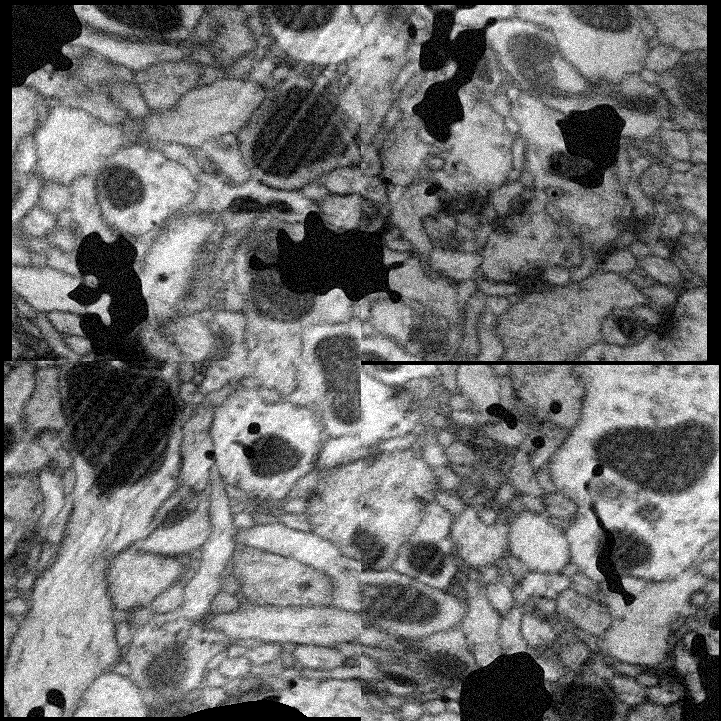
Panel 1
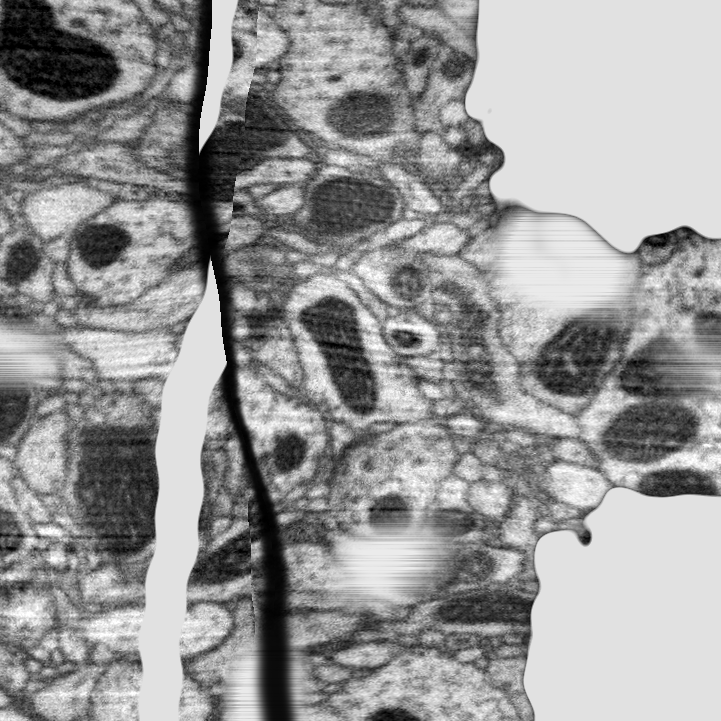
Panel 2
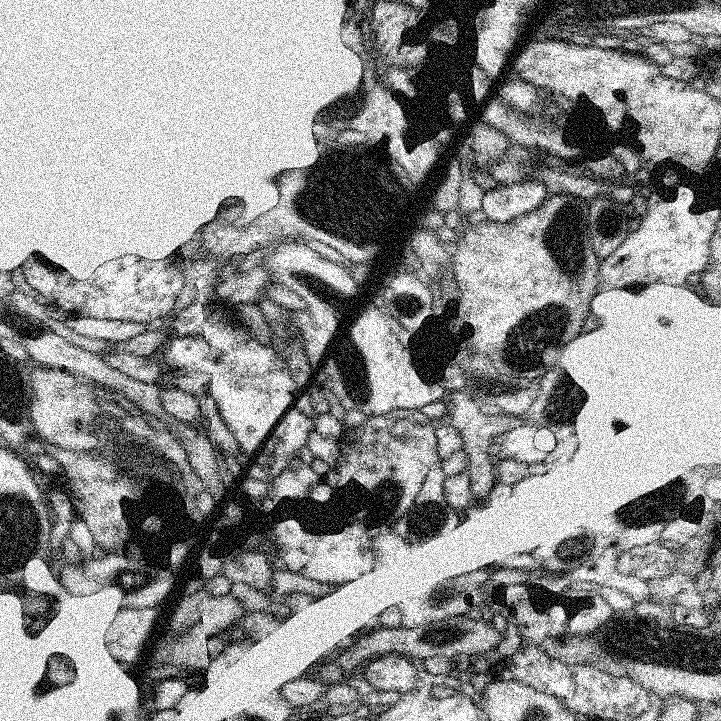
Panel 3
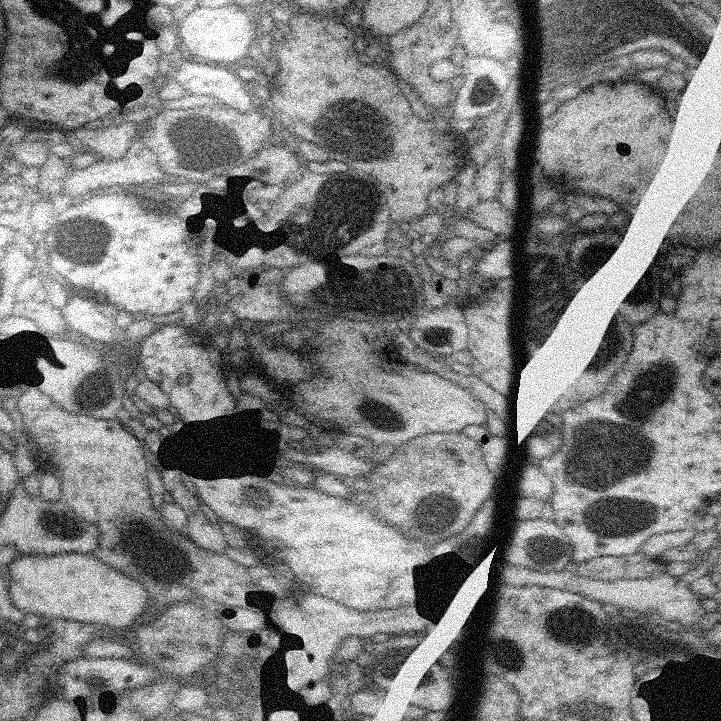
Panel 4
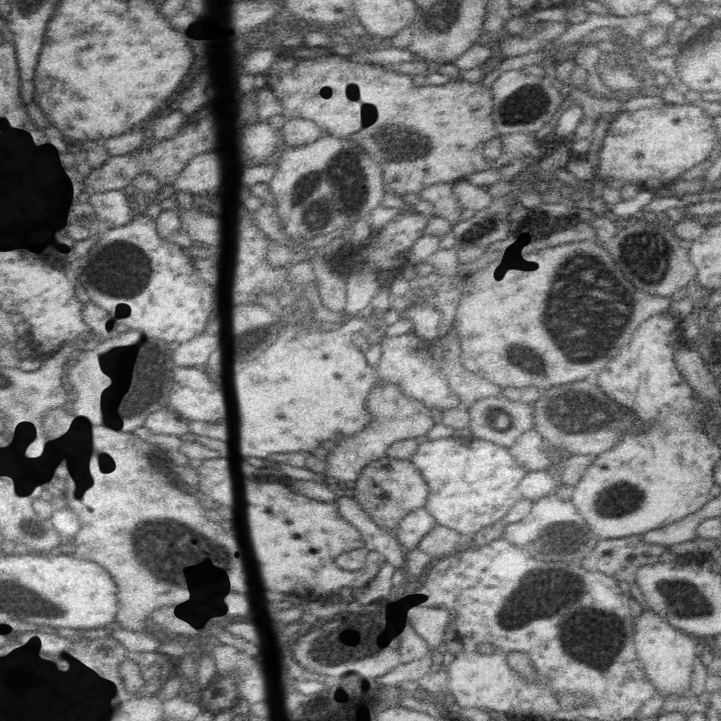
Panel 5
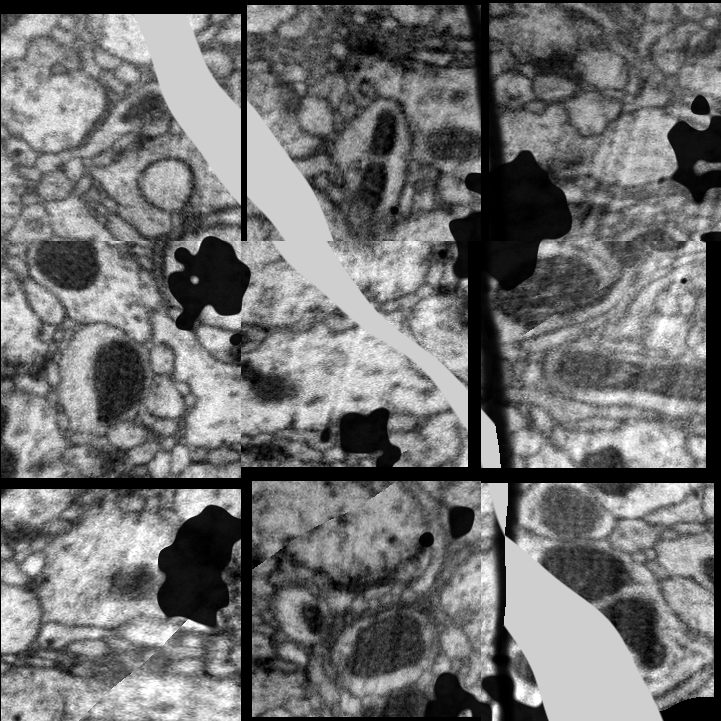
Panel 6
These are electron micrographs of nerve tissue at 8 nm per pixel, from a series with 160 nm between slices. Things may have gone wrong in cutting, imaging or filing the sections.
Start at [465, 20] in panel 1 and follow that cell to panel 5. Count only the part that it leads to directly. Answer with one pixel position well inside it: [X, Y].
[383, 11]

